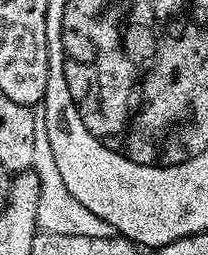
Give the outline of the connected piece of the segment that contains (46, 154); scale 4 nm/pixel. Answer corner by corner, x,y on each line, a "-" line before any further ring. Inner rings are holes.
45,103
33,105
31,112
35,131
32,170
40,178
40,199
37,211
39,229
48,233
79,235
88,238
108,238
117,235
115,228
110,223
97,217
69,193
68,186
65,185
60,169
57,167
56,157
53,155
52,144
49,141

